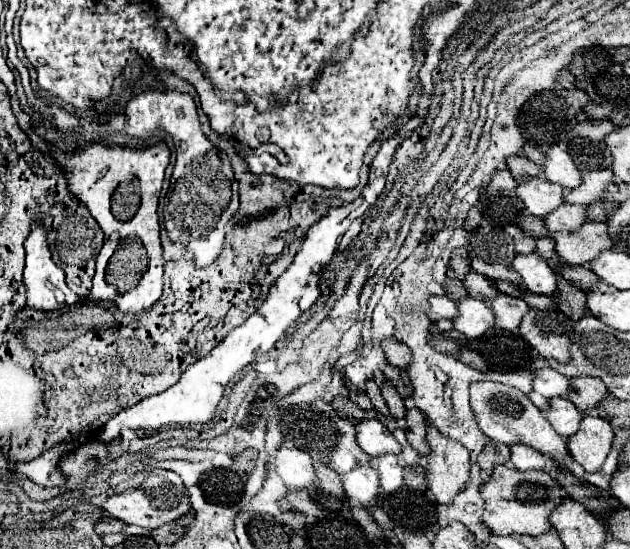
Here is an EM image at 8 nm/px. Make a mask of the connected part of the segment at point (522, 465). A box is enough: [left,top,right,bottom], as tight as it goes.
[511,445,545,471]

